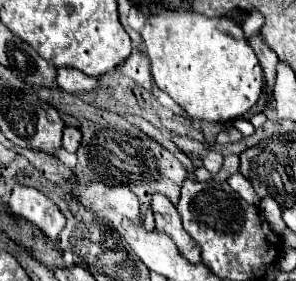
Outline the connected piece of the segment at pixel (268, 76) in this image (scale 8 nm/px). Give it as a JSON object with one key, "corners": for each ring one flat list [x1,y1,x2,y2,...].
{"corners":[[253,36,249,40,251,48,255,50,259,62,261,62,261,68,263,68,263,74,265,74,265,84,267,84,267,98,269,98,269,104,273,104,273,88,275,88,275,66,279,64,279,58,277,54,257,36]]}

